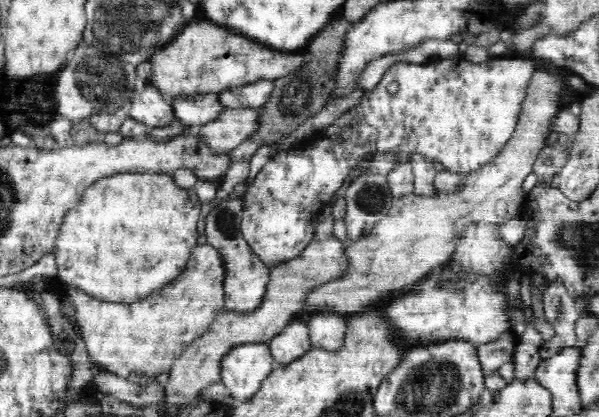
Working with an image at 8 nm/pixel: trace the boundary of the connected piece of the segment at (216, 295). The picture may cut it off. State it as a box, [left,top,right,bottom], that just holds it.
[64,241,230,387]

